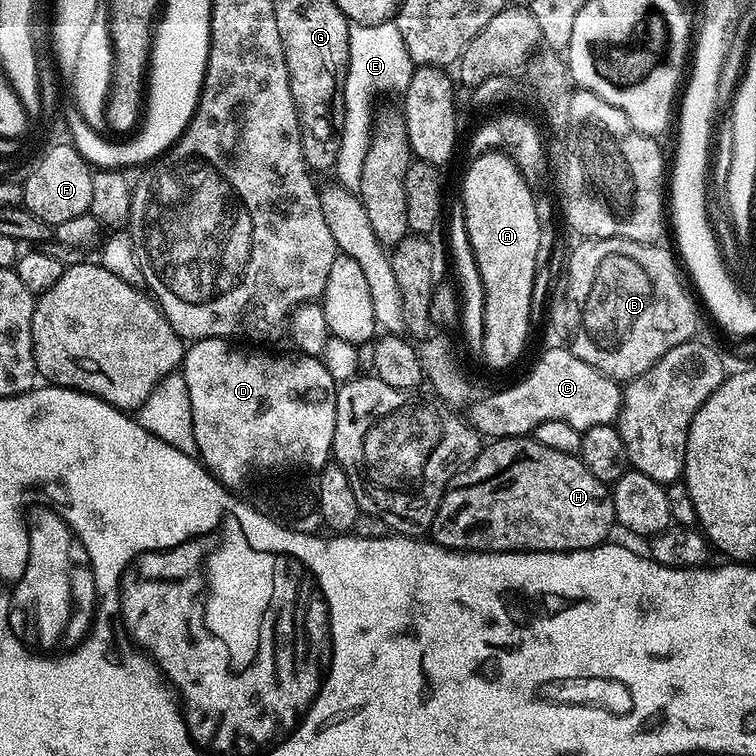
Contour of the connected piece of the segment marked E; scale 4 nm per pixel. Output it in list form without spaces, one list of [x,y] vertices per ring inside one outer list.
[[[353,24],[348,30],[348,73],[344,75],[344,128],[340,131],[340,153],[336,159],[334,176],[337,176],[339,187],[356,190],[362,182],[362,168],[366,166],[366,156],[372,146],[374,137],[374,120],[372,122],[372,107],[376,104],[376,96],[383,92],[403,94],[410,86],[410,78],[414,65],[406,46],[402,42],[402,34],[397,26],[373,27],[372,25]]]

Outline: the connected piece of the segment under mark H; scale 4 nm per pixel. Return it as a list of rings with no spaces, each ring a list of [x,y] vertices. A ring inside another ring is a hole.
[[[531,435],[502,436],[485,443],[471,464],[449,482],[430,536],[435,543],[458,552],[577,552],[605,543],[615,524],[609,485],[594,478],[579,455],[550,450]]]

